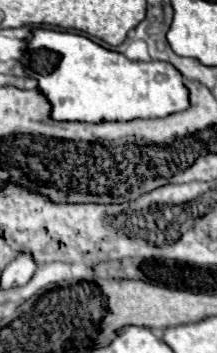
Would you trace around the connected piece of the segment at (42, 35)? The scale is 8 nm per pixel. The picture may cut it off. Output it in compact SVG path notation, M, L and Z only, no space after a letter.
M33 28L33 38L29 40L27 56L29 56L31 76L39 82L39 88L43 88L43 94L53 104L51 118L55 120L99 124L99 122L111 122L111 120L163 118L189 108L189 90L183 84L183 74L175 66L161 60L133 62L125 58L121 52L107 50L83 34Z

